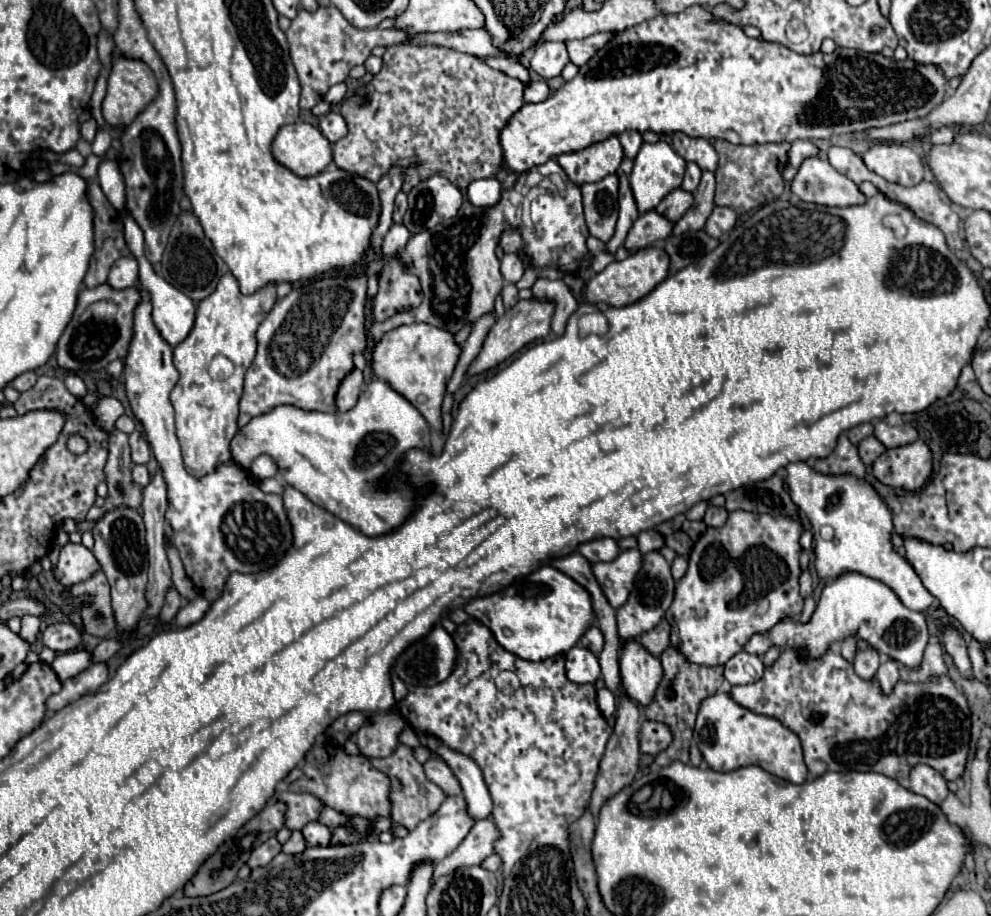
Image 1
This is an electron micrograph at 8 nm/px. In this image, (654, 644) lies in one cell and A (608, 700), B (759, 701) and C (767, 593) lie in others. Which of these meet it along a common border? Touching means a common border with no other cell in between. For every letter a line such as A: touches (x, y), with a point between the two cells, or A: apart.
A: apart
B: apart
C: touches (669, 631)

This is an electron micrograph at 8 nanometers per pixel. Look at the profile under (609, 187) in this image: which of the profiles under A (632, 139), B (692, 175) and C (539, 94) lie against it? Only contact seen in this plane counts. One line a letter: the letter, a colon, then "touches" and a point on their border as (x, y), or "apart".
A: apart
B: apart
C: apart

